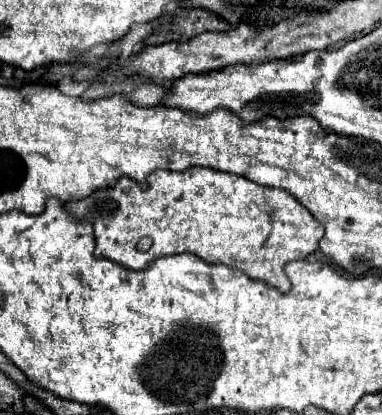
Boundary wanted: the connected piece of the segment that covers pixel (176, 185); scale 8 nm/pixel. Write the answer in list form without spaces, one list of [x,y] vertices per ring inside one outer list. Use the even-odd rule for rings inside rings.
[[[189,167],[181,173],[177,171],[153,171],[145,177],[147,187],[141,183],[121,179],[113,189],[93,193],[81,201],[69,203],[67,209],[87,219],[91,217],[95,223],[95,239],[97,239],[97,257],[107,257],[115,263],[143,269],[159,255],[175,255],[175,253],[195,253],[207,263],[225,263],[237,271],[247,273],[253,279],[261,279],[281,293],[287,293],[291,287],[289,277],[283,267],[291,261],[305,259],[307,255],[319,249],[319,241],[323,237],[323,225],[285,189],[263,187],[247,181],[241,175],[231,175],[223,171],[215,171],[211,167]],[[143,237],[153,239],[153,247],[149,251],[139,251],[137,243]]]

